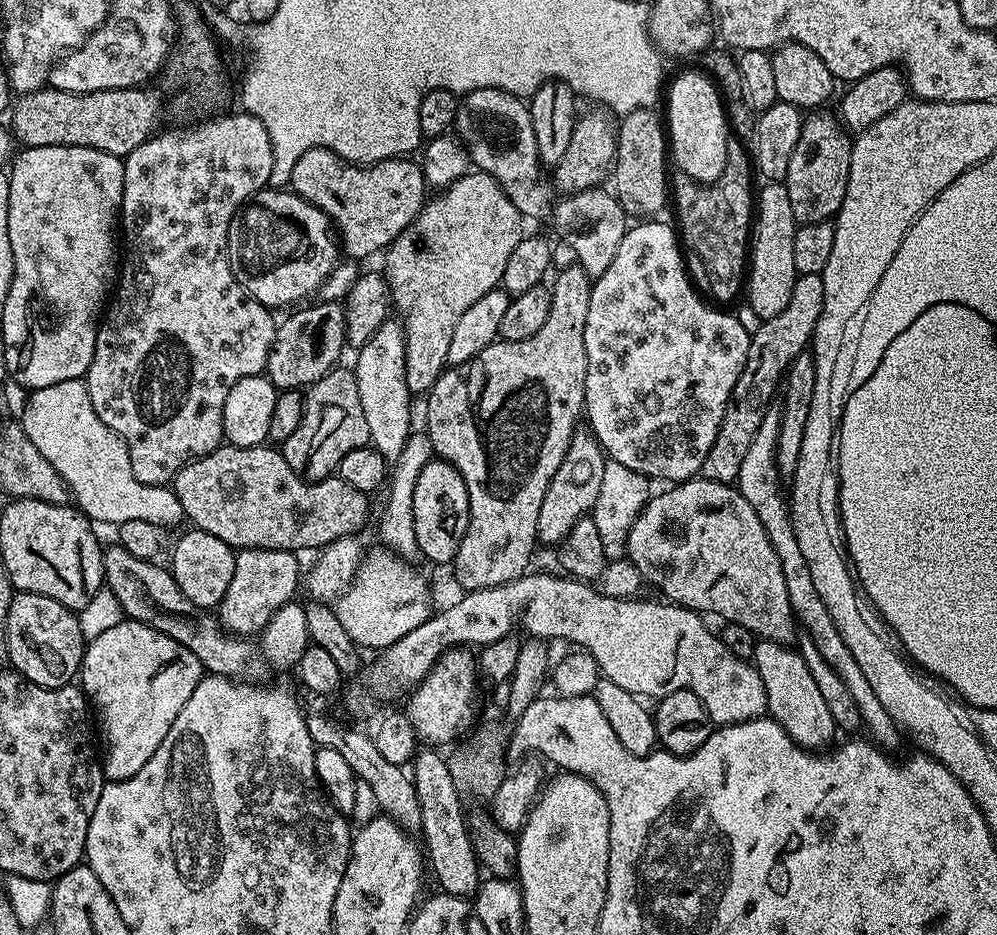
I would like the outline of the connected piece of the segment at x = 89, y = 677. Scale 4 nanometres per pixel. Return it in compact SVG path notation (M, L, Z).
M122 619L118 626L87 641L78 684L94 702L99 731L104 731L108 743L108 753L102 756L108 780L130 778L150 762L154 750L162 746L162 738L170 734L174 718L178 718L205 675L204 667L186 646L137 620Z

